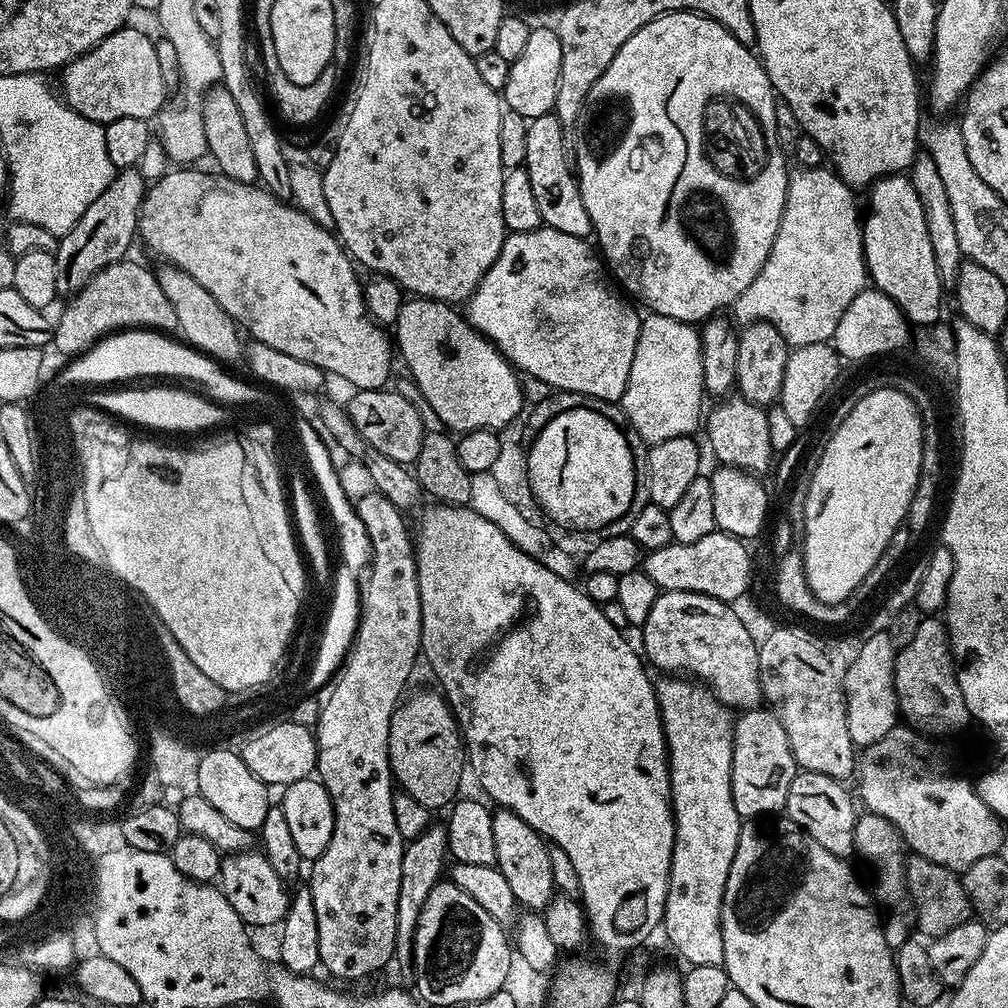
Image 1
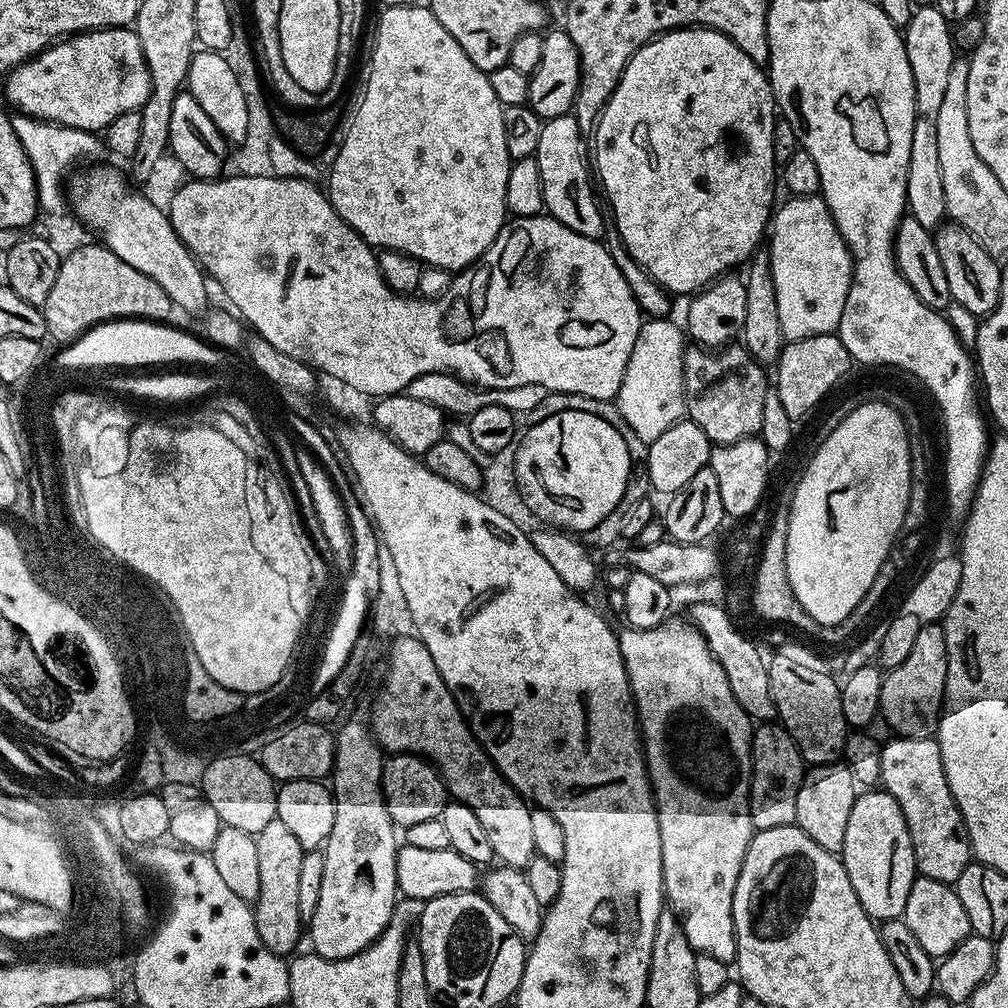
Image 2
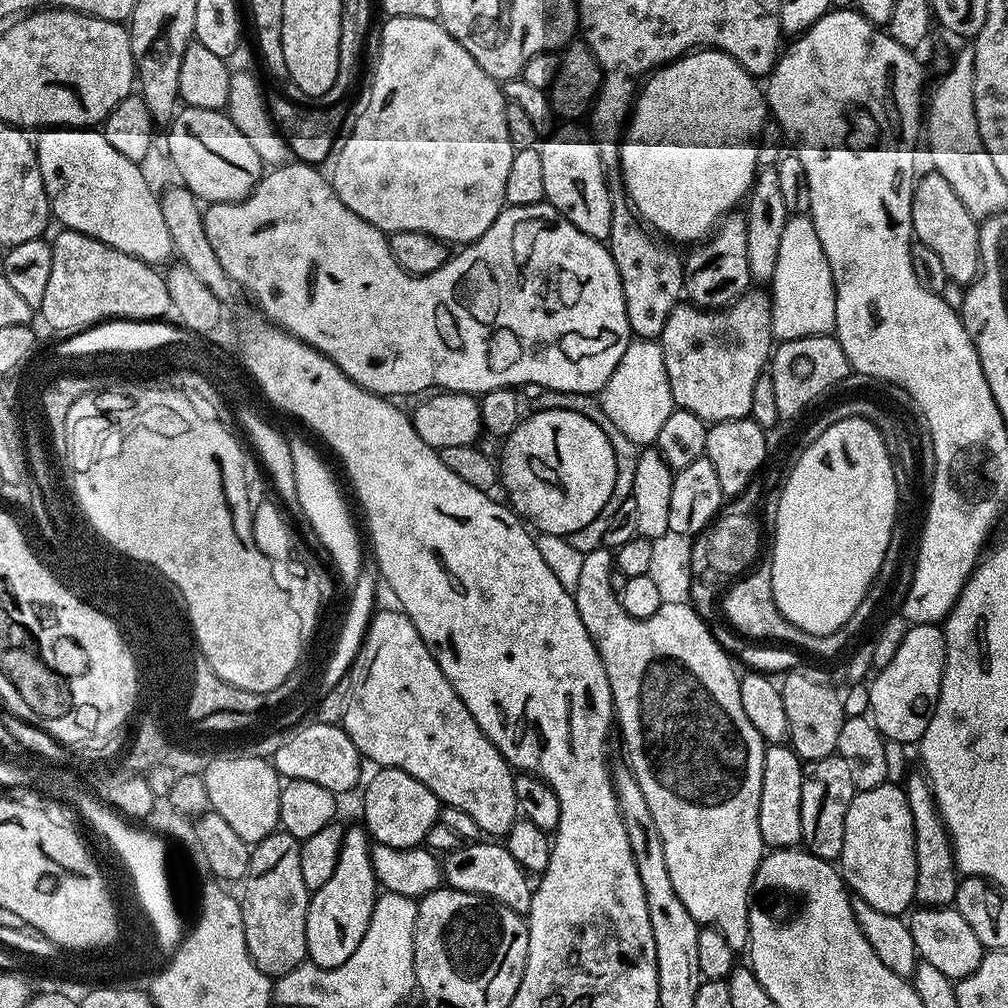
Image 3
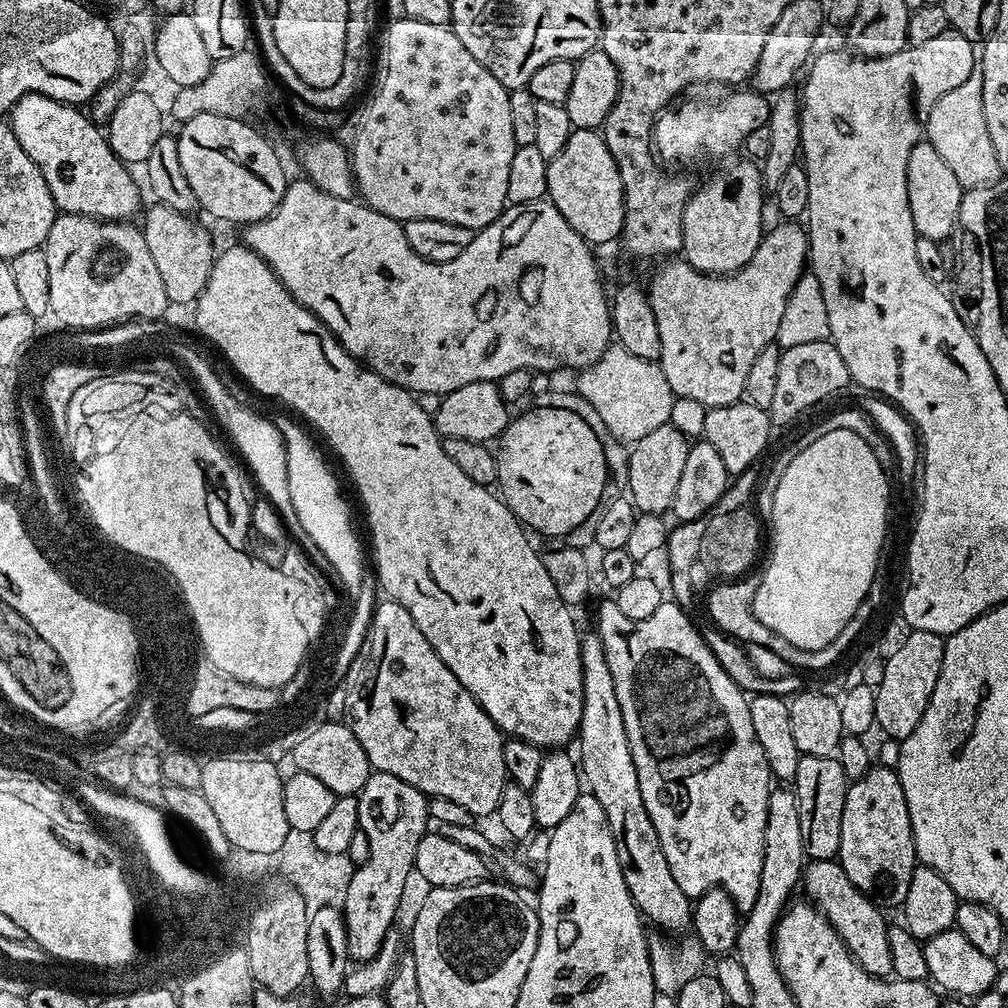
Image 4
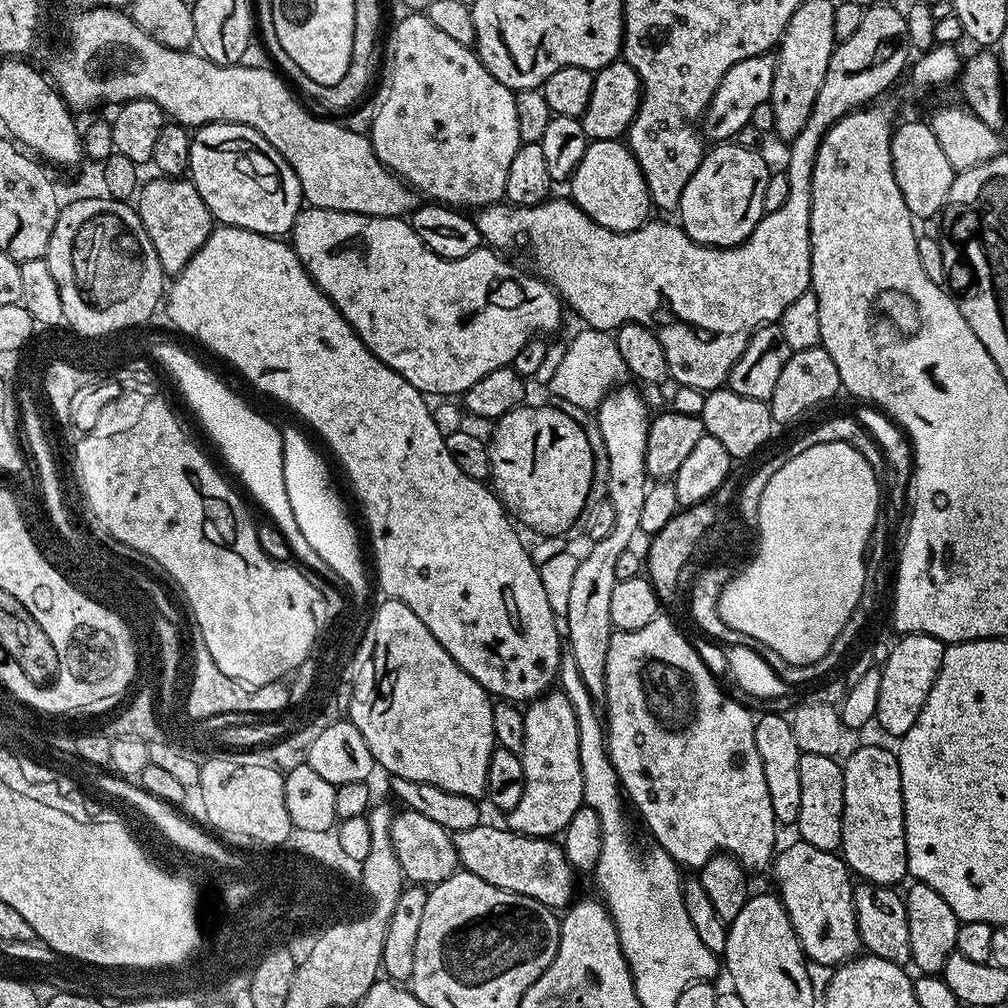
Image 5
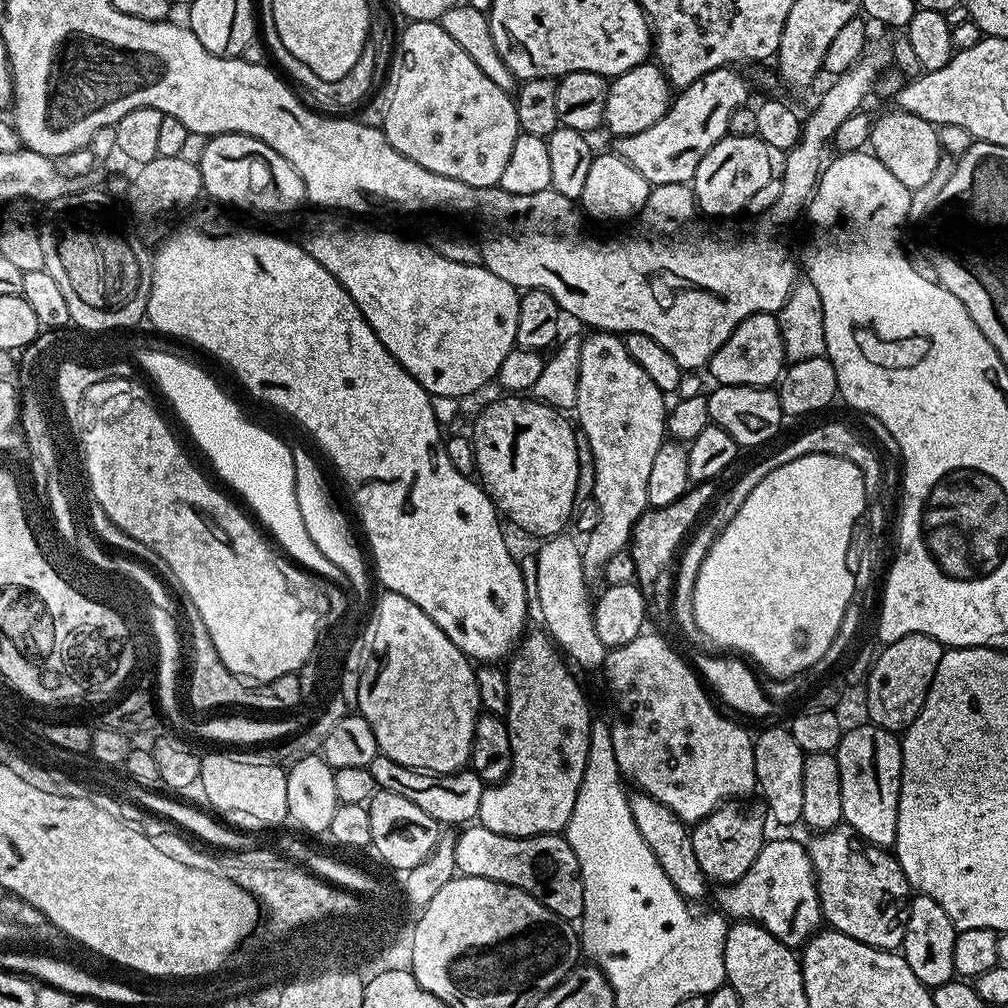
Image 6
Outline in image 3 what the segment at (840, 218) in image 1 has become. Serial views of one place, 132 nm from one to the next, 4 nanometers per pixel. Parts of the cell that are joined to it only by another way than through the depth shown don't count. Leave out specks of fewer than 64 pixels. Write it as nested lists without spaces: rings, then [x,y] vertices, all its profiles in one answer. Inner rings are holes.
[[[789,215],[786,230],[782,234],[782,247],[778,250],[778,266],[774,266],[774,278],[770,282],[772,301],[772,335],[777,341],[827,336],[836,326],[836,291],[830,274],[830,262],[822,254],[822,242],[818,242],[818,230],[814,230],[811,215]]]

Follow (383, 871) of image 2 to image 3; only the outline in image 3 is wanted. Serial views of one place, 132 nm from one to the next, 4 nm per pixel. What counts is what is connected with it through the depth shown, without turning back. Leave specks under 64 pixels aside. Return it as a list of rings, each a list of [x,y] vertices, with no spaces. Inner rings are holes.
[[[345,827],[334,874],[330,874],[326,886],[311,893],[306,914],[306,946],[308,960],[319,967],[342,966],[354,954],[370,926],[371,912],[378,897],[374,866],[370,862],[371,849],[370,837],[363,827]]]

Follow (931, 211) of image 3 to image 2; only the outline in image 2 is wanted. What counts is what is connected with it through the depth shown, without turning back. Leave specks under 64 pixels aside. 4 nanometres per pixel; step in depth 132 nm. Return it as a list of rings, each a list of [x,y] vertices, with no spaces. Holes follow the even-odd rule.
[[[945,222],[935,229],[938,259],[942,261],[942,270],[946,273],[946,282],[950,285],[952,300],[958,306],[966,306],[970,314],[983,318],[998,306],[1000,297],[1000,273],[997,257],[987,252],[971,234],[958,224]]]

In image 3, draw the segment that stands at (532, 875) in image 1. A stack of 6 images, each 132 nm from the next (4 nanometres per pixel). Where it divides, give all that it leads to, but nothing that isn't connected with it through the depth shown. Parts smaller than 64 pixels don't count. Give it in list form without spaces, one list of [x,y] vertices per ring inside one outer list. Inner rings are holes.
[[[377,611],[372,616],[367,632],[364,635],[364,641],[361,643],[360,652],[357,654],[356,660],[353,661],[351,669],[347,674],[346,684],[348,684],[348,686],[346,685],[347,699],[345,701],[342,727],[348,733],[348,737],[354,742],[354,746],[360,751],[361,757],[365,761],[373,760],[373,765],[381,768],[401,768],[406,770],[406,774],[418,778],[418,782],[422,782],[422,786],[426,786],[433,792],[440,800],[441,805],[457,808],[458,810],[463,810],[465,814],[470,814],[470,818],[474,818],[474,822],[478,822],[480,831],[485,837],[507,837],[510,826],[514,826],[514,822],[518,819],[518,809],[516,807],[516,799],[514,798],[516,776],[513,769],[508,761],[505,760],[504,755],[492,745],[490,738],[486,738],[486,734],[482,734],[478,722],[474,722],[470,710],[466,710],[462,698],[458,698],[454,686],[450,686],[446,674],[442,674],[436,657],[432,655],[432,651],[428,649],[426,642],[422,642],[414,622],[410,622],[410,618],[404,615],[403,611]]]

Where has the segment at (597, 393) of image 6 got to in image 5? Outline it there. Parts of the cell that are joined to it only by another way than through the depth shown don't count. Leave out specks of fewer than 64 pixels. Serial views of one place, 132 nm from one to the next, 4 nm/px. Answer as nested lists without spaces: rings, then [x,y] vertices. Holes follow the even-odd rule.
[[[624,387],[613,388],[594,412],[598,439],[606,444],[609,458],[608,498],[614,508],[614,526],[604,538],[591,545],[592,549],[584,557],[579,557],[574,578],[570,578],[566,614],[562,617],[567,651],[578,665],[586,690],[590,690],[594,698],[603,697],[606,690],[606,653],[614,631],[610,618],[610,598],[617,582],[614,566],[618,566],[618,557],[633,547],[632,539],[640,532],[642,502],[646,502],[650,487],[646,466],[650,413],[643,398],[634,389]]]

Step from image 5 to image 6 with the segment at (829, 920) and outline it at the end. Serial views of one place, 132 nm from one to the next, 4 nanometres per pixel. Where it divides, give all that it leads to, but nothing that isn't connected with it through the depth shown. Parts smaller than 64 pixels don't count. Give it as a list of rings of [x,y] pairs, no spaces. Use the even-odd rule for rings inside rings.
[[[772,840],[765,843],[764,849],[754,858],[750,870],[742,874],[735,882],[727,886],[720,886],[715,889],[716,900],[720,903],[719,911],[725,917],[736,922],[751,922],[760,924],[778,942],[793,950],[803,949],[821,931],[824,919],[823,910],[820,909],[820,892],[816,885],[816,872],[812,868],[811,858],[808,855],[807,847],[796,840]]]

